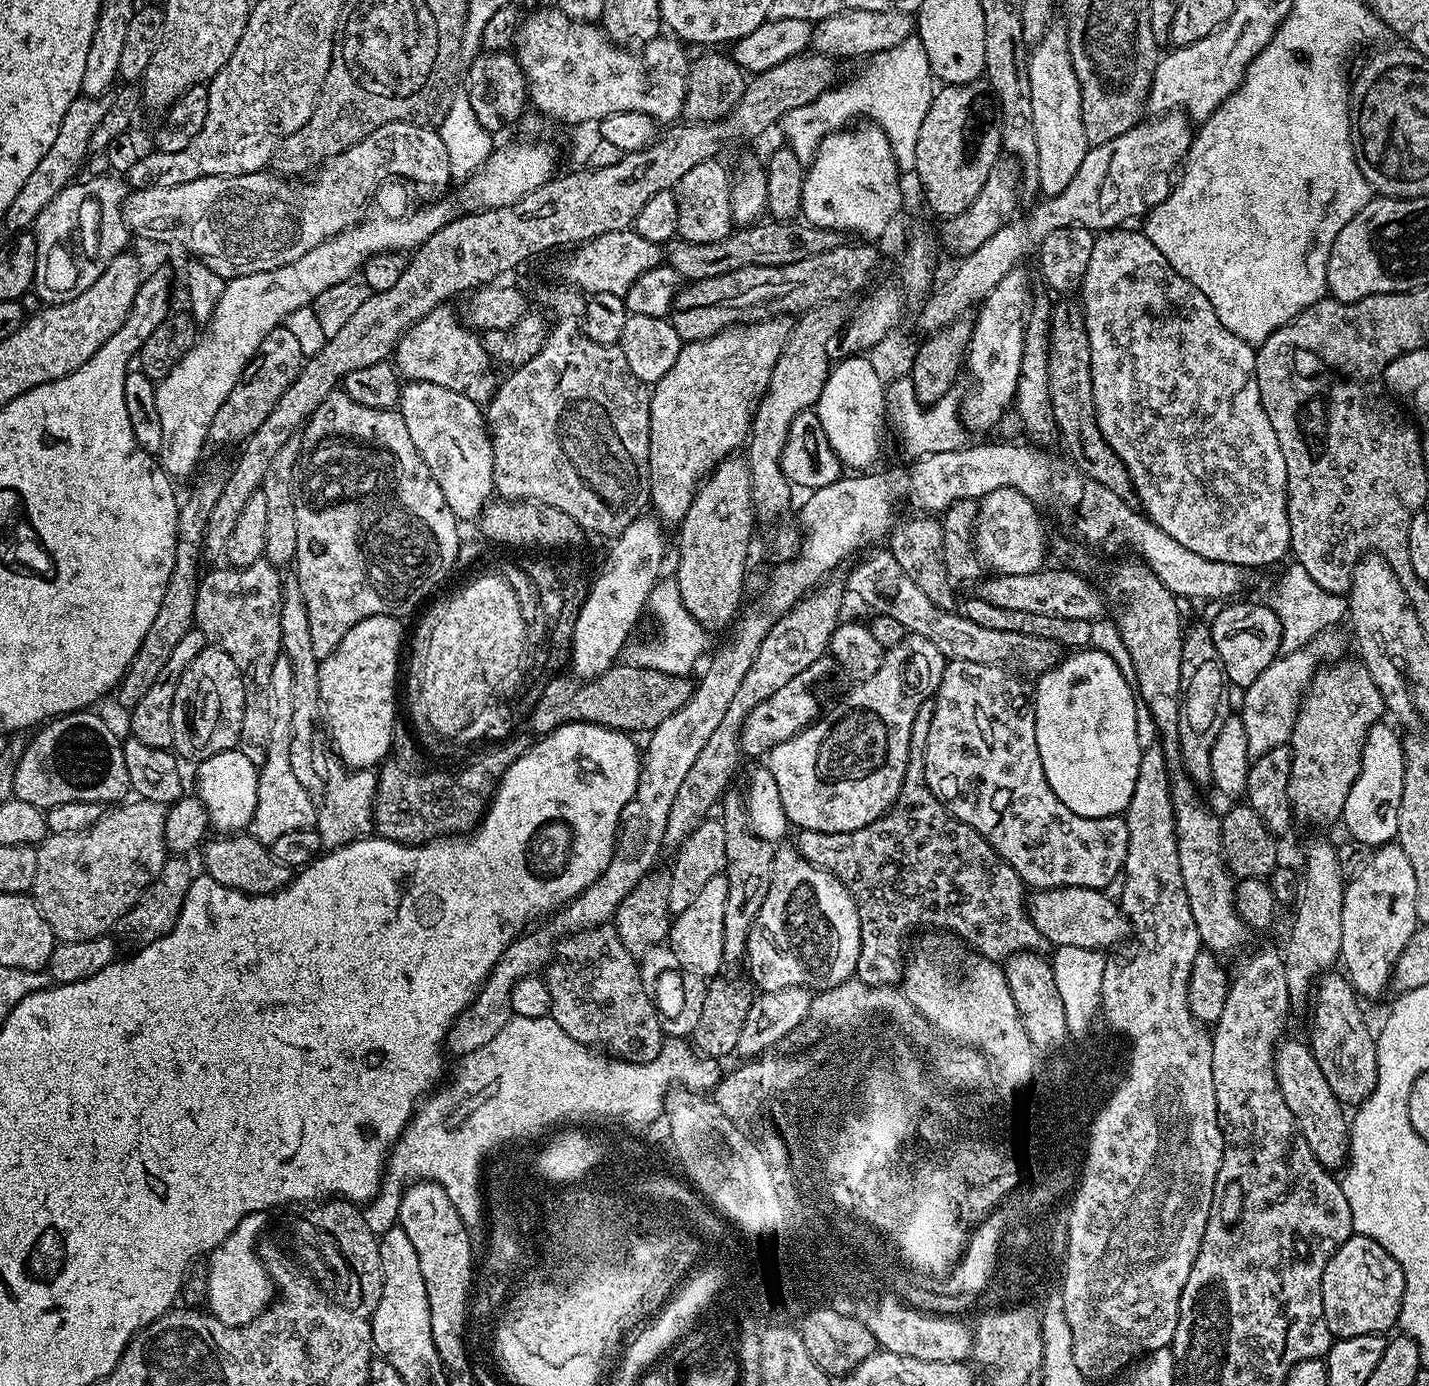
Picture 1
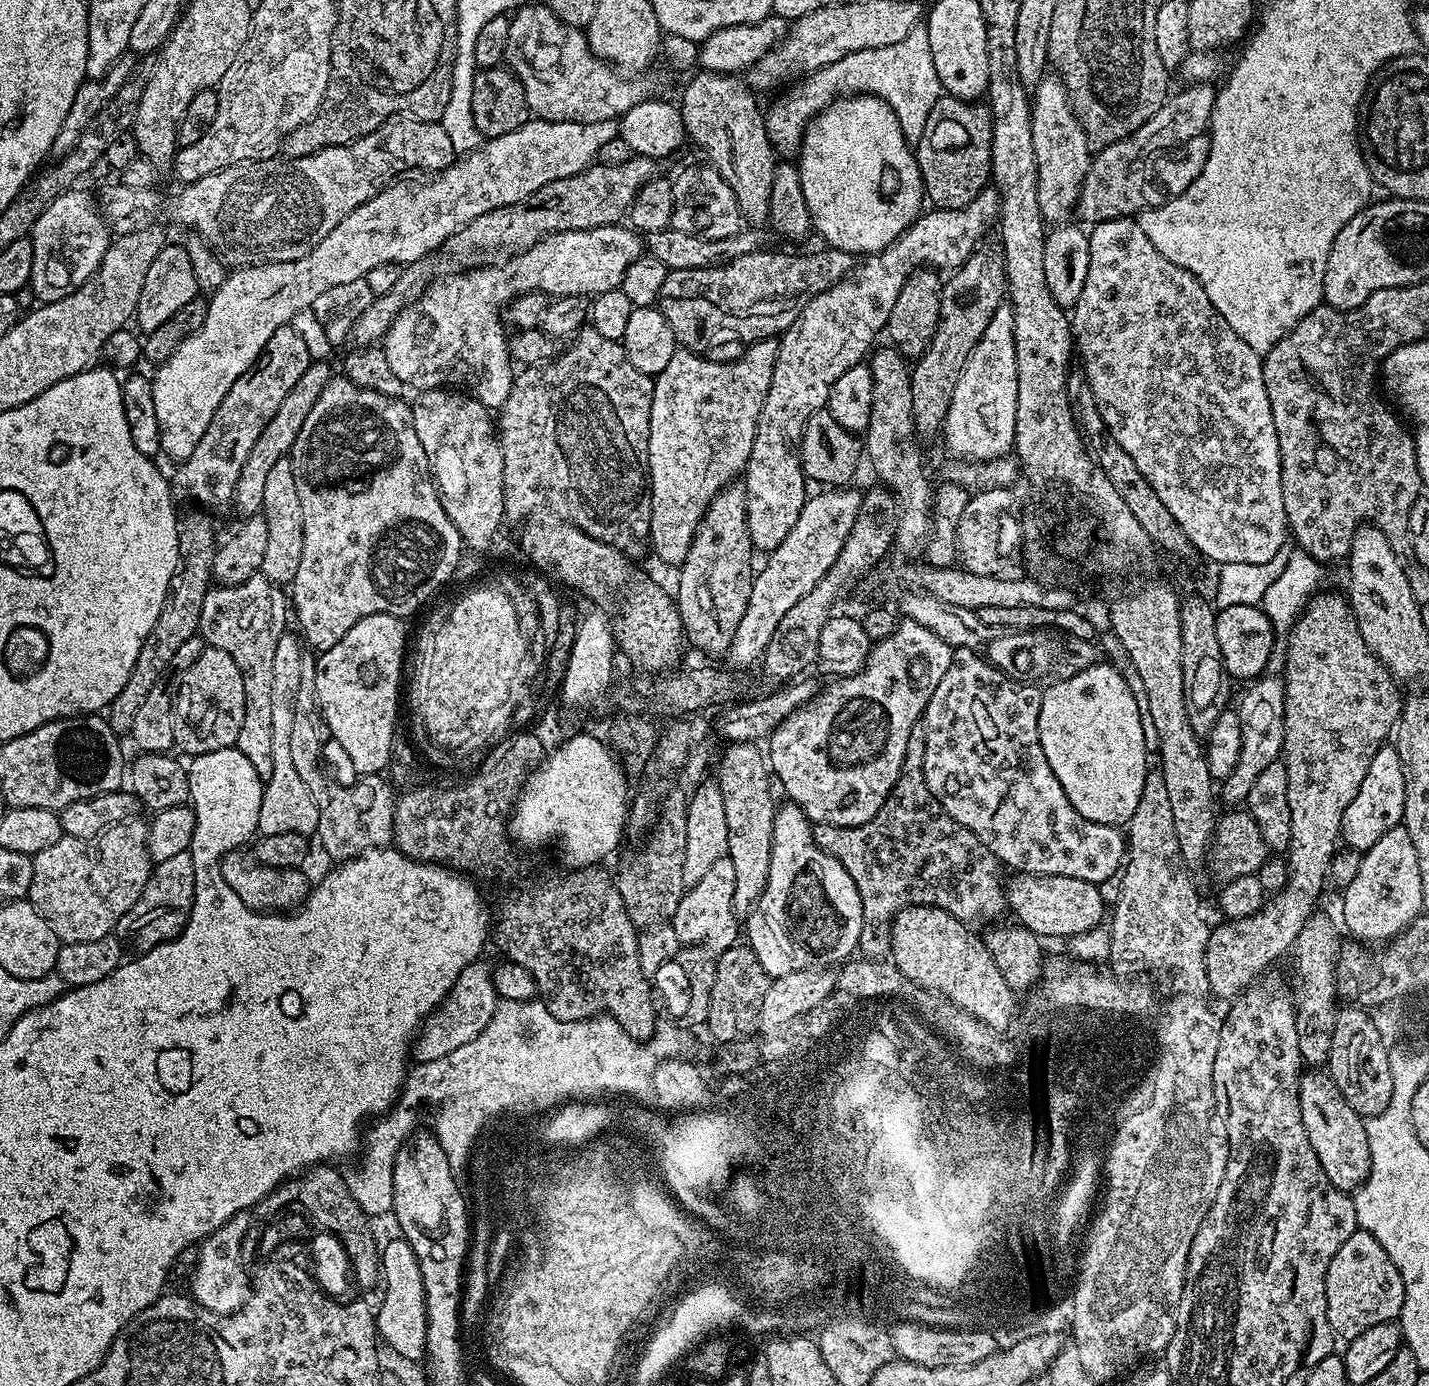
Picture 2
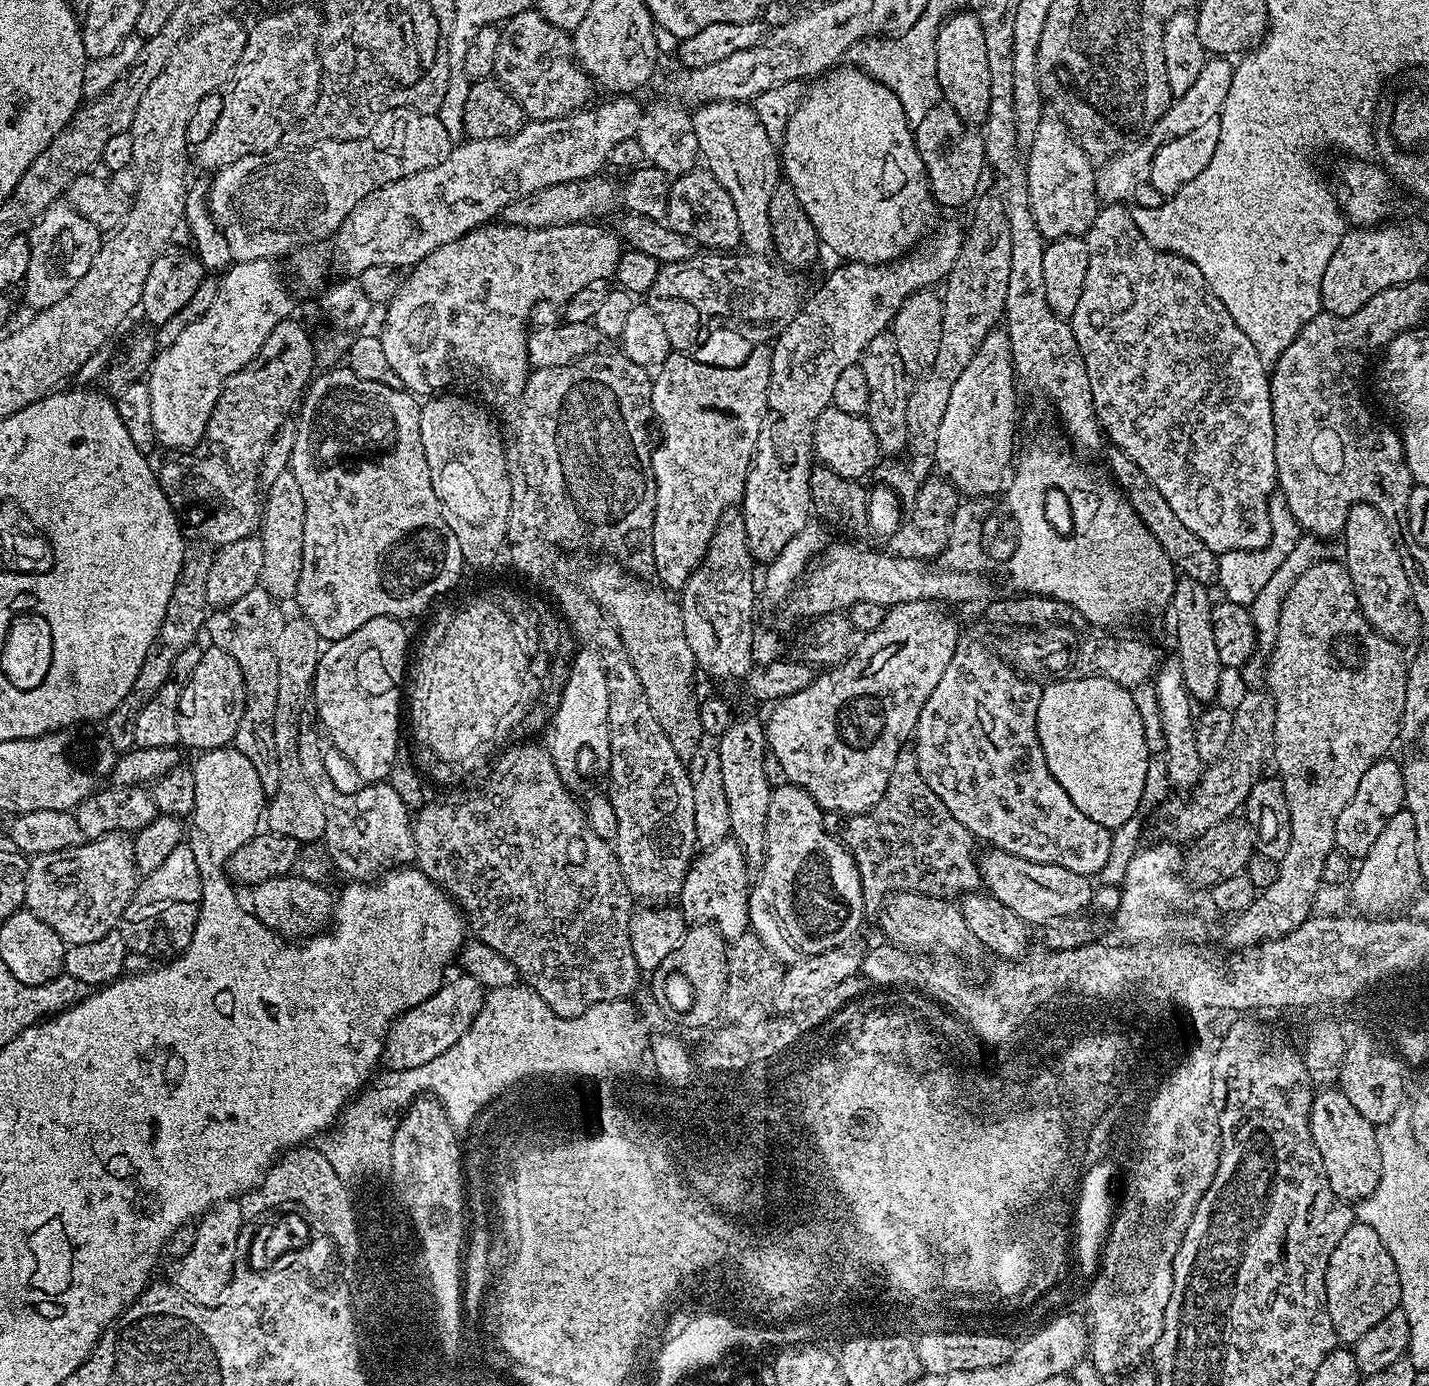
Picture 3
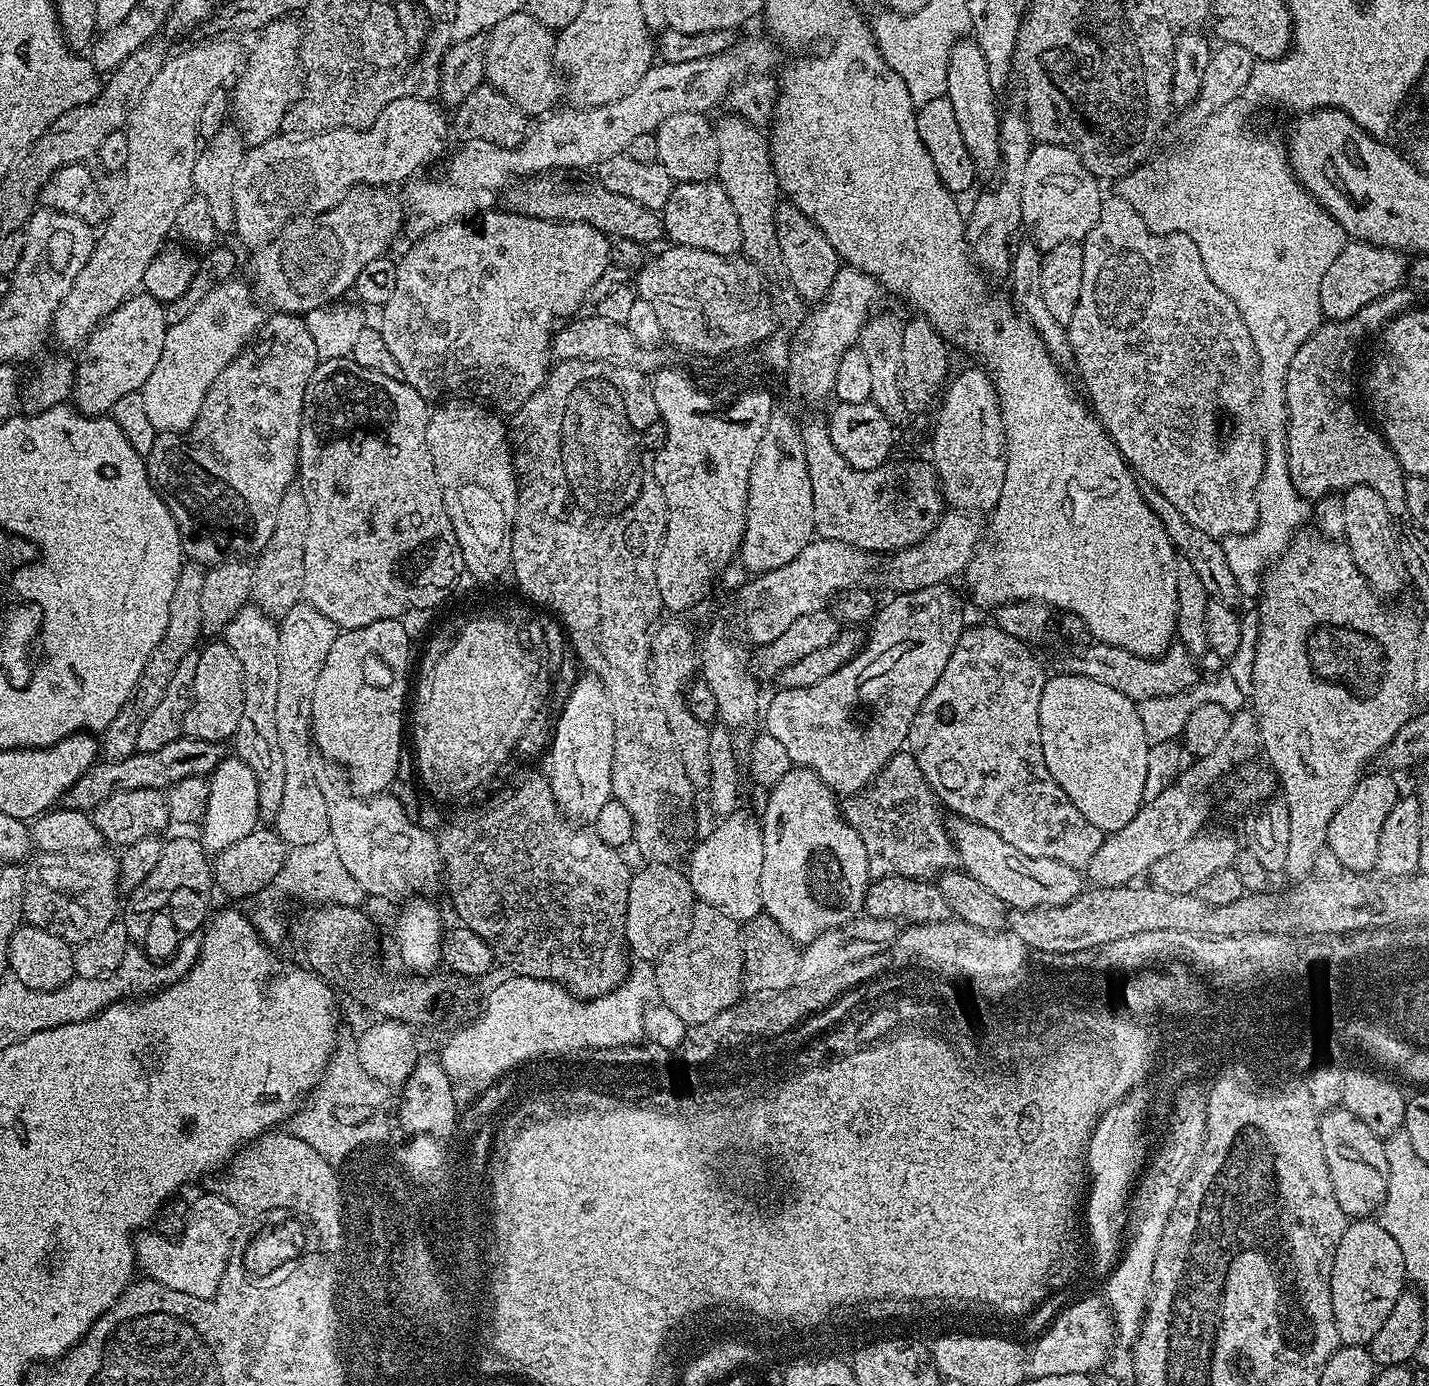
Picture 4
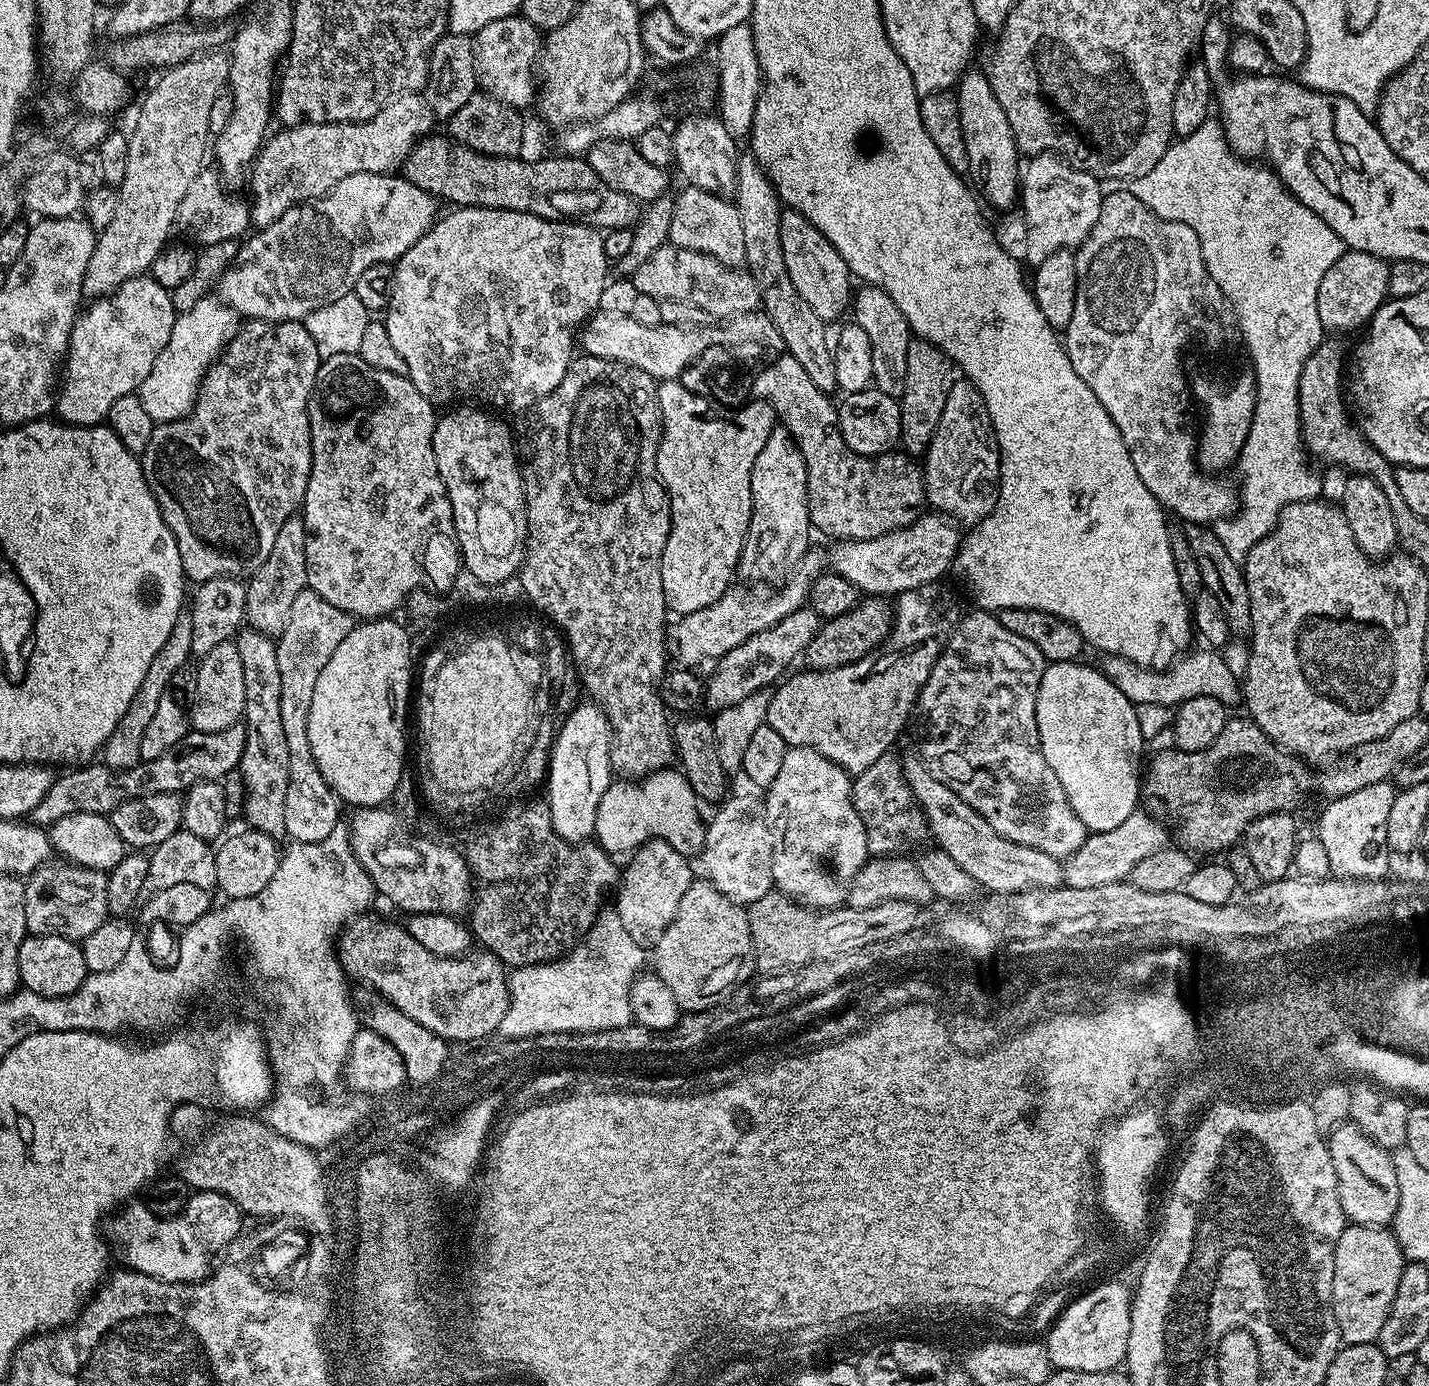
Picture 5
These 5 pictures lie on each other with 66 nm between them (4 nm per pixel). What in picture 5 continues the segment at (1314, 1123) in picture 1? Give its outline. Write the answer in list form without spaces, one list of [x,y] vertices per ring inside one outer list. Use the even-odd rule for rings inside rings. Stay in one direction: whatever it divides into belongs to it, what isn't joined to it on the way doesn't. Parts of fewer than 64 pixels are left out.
[[[1345,1122],[1327,1133],[1330,1158],[1338,1178],[1338,1198],[1342,1202],[1345,1221],[1383,1228],[1396,1219],[1398,1210],[1398,1174],[1394,1174],[1392,1152],[1378,1146],[1358,1126]]]

